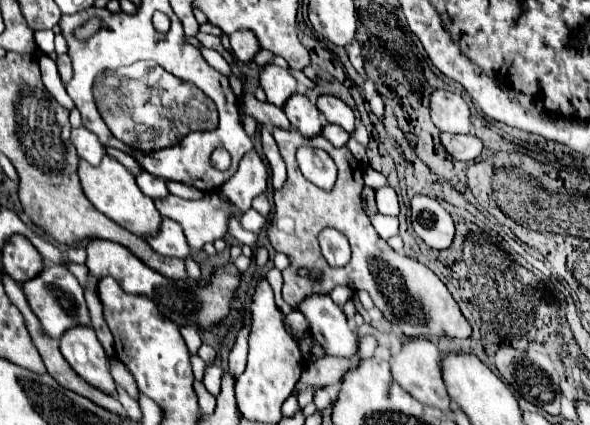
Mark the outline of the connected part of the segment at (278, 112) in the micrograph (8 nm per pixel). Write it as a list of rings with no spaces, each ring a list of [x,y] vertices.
[[[243,94],[241,96],[241,102],[243,102],[243,108],[245,108],[245,114],[247,116],[253,116],[259,124],[271,124],[271,126],[277,126],[277,128],[291,128],[285,112],[269,102],[259,102],[253,94]]]

